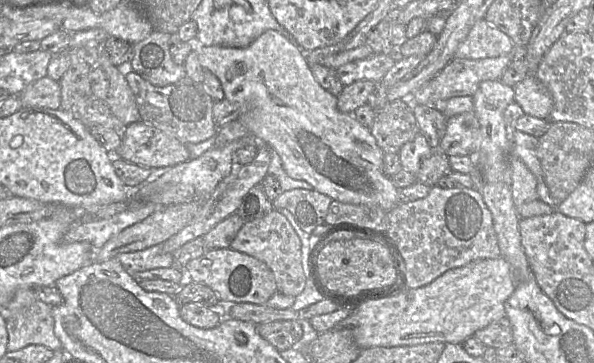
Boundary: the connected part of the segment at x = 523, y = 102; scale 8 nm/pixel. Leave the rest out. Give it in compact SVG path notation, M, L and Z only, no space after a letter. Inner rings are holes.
M528 75L515 86L514 101L524 114L547 121L554 104L552 95L535 75Z

